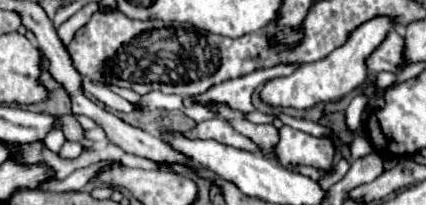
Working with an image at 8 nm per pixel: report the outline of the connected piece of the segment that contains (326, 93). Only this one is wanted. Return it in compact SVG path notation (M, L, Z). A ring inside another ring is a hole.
M374 16L364 26L356 28L356 32L352 32L352 36L348 36L348 40L340 48L336 48L336 52L330 52L324 60L302 64L290 76L268 80L260 90L260 100L270 106L284 106L296 110L308 110L320 102L338 102L348 92L366 82L366 58L384 42L386 34L394 24L396 22L392 20L392 16Z

